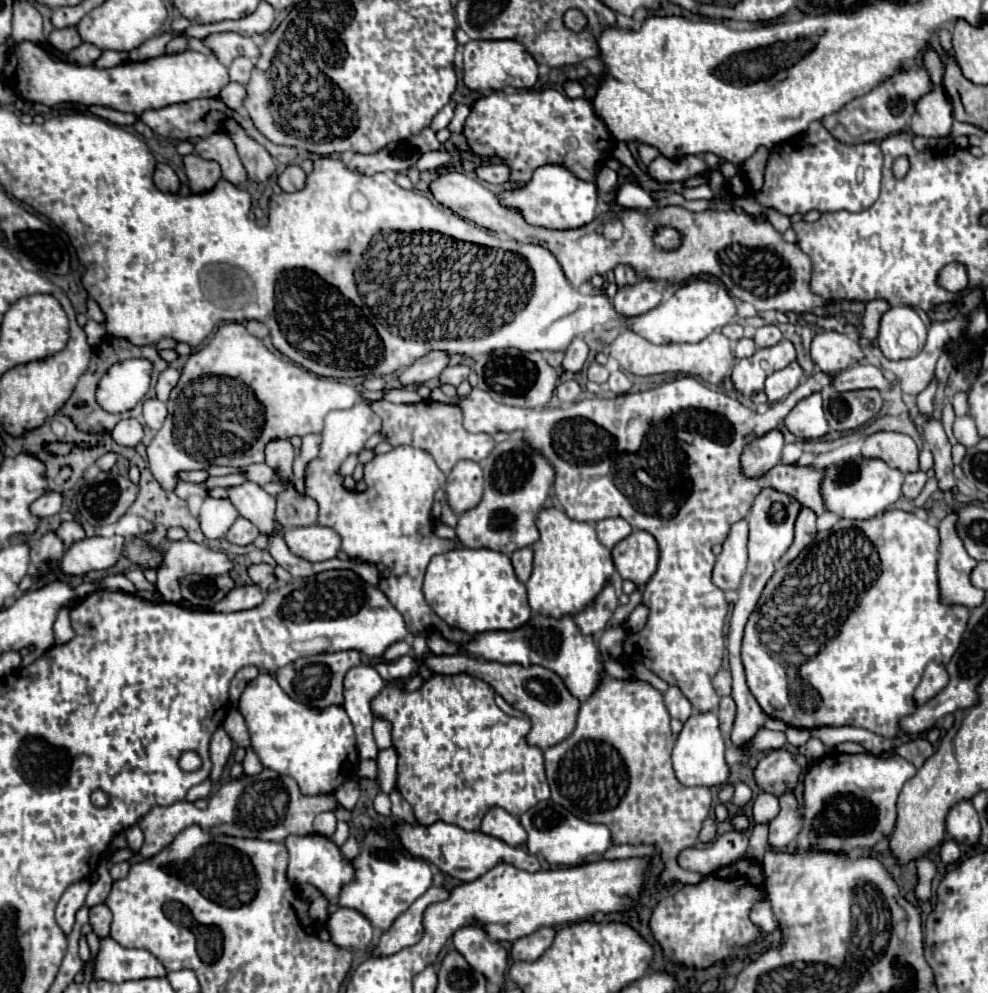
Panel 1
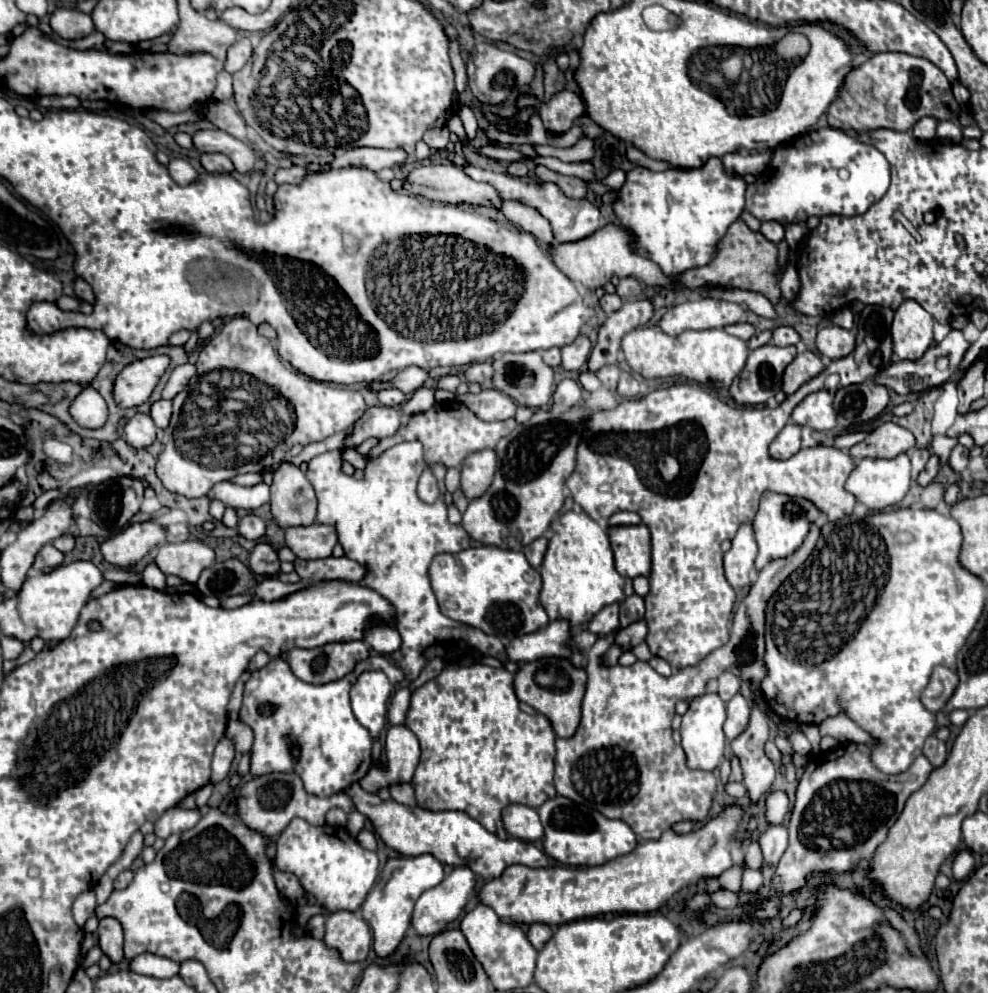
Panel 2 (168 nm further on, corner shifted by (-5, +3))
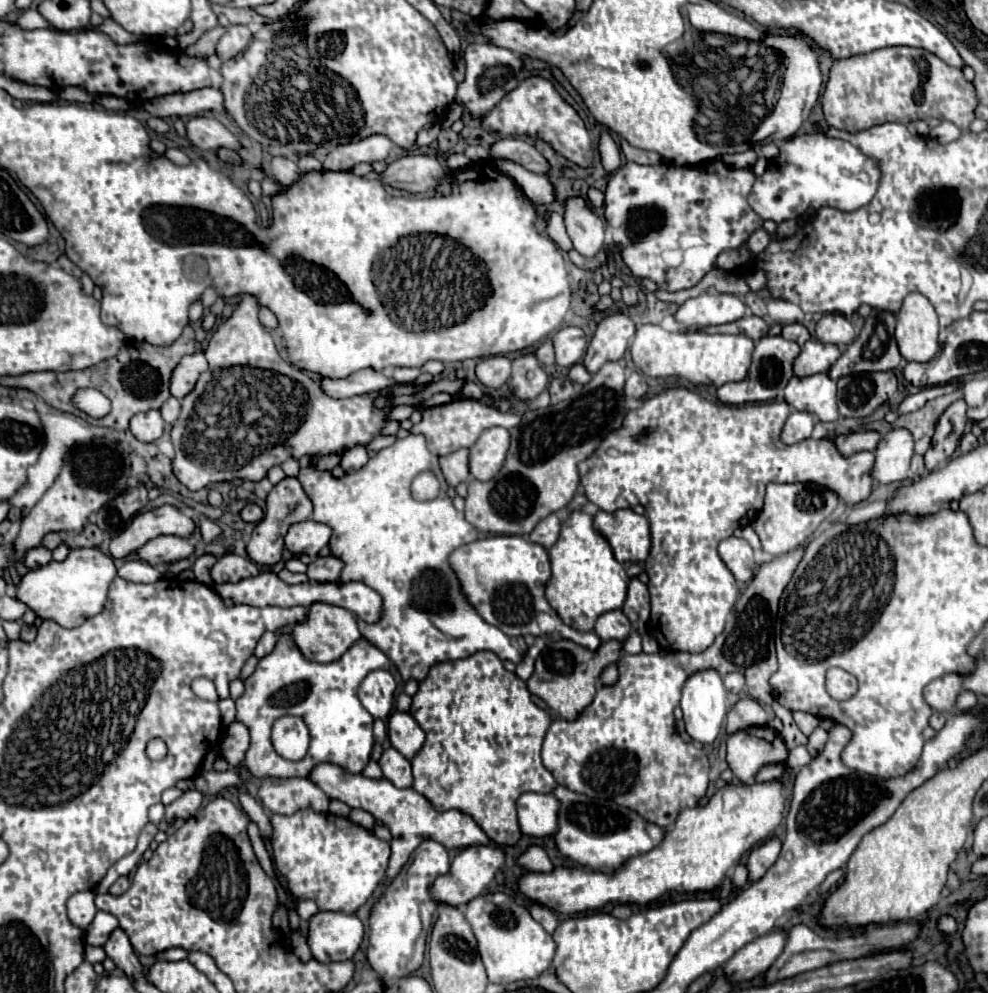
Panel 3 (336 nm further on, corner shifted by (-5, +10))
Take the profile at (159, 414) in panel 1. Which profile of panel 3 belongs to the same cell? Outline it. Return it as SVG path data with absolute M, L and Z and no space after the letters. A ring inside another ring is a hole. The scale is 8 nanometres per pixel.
M169 397L161 407L161 415L167 423L175 423L177 417L179 417L179 411L181 411L181 403L175 397Z

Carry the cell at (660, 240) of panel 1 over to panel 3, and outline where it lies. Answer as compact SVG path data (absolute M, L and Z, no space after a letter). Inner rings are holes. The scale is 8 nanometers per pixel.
M719 159L699 167L675 167L671 163L637 165L629 161L609 179L605 189L607 231L611 233L611 239L623 257L623 263L635 277L647 277L657 283L659 289L665 289L669 293L689 289L715 267L715 261L723 251L739 249L747 243L753 231L763 227L763 219L747 203L747 195L753 183L755 173L751 169L733 169Z

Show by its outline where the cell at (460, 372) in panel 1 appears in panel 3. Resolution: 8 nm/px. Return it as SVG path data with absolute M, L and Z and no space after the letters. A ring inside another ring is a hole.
M487 357L477 363L477 379L487 389L499 389L511 377L511 359L507 357Z

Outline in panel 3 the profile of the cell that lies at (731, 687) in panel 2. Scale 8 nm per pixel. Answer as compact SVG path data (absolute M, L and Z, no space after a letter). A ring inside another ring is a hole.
M729 673L729 675L725 675L725 687L731 691L731 693L741 693L743 691L743 687L745 687L745 677L741 675L741 673Z

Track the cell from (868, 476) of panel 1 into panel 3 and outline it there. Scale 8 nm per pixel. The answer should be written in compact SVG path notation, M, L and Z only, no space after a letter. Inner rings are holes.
M891 429L879 441L877 461L873 467L873 477L879 483L905 481L909 471L909 461L913 457L913 437L907 429Z

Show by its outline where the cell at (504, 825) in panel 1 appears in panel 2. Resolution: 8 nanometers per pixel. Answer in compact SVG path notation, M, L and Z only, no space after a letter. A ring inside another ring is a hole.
M511 804L501 812L501 818L507 834L513 838L535 842L543 836L543 826L535 808L523 804Z

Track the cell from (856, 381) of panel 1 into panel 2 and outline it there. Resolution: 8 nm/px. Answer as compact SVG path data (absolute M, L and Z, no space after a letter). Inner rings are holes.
M951 330L945 336L945 340L941 340L937 346L929 348L923 354L923 358L893 362L887 368L883 368L879 374L875 374L873 382L891 388L897 394L909 394L909 392L921 392L921 390L929 390L929 388L937 388L957 372L957 366L959 366L967 348L969 348L969 342L963 338L963 334L959 330Z

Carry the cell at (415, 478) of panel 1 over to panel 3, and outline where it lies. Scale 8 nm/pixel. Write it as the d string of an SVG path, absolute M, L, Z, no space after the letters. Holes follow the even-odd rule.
M407 435L405 439L397 439L391 447L381 449L377 457L369 459L359 471L349 473L341 479L335 479L329 471L319 471L315 465L309 465L299 471L299 481L313 503L313 519L331 527L333 535L329 541L331 555L343 561L343 573L339 581L363 581L367 587L375 589L383 599L383 617L377 623L359 621L359 631L371 643L387 653L387 657L395 663L403 681L423 681L429 669L443 661L465 659L479 651L493 651L501 661L519 663L527 653L527 643L523 637L509 637L499 627L489 625L479 617L477 609L469 605L467 595L461 589L457 573L449 565L449 555L479 537L477 529L465 521L463 513L453 507L453 501L447 497L447 483L441 475L437 457L429 453L423 435ZM431 471L437 475L441 483L439 497L433 501L415 501L409 493L409 485L417 473Z

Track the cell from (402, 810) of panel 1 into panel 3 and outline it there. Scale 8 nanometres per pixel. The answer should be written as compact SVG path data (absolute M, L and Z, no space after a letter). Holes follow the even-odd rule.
M389 747L383 751L379 765L383 769L383 775L395 785L395 787L411 787L413 775L411 775L411 763L407 757L403 757L397 749Z

